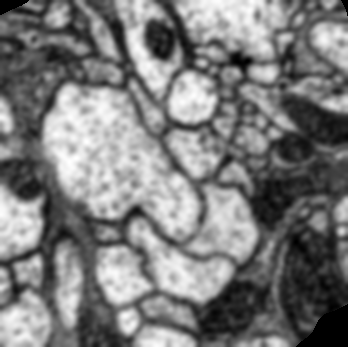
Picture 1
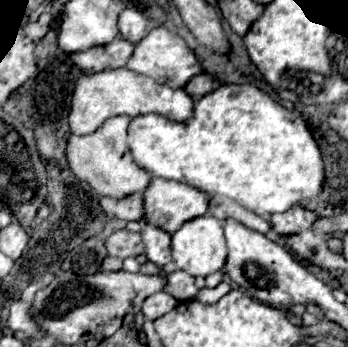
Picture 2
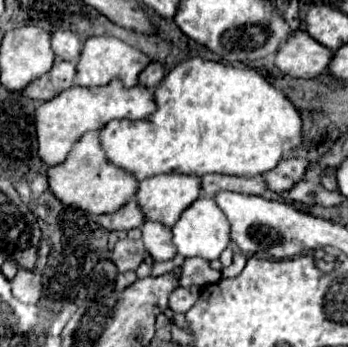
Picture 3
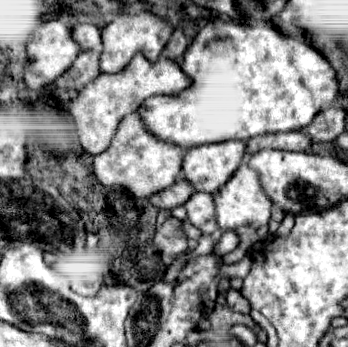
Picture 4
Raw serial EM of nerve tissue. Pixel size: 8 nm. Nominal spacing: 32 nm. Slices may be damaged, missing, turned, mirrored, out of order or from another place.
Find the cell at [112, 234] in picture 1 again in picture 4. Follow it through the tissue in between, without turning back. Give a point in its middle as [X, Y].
[177, 46]

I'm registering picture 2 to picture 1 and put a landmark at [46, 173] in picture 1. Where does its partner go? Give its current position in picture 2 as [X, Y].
[281, 102]

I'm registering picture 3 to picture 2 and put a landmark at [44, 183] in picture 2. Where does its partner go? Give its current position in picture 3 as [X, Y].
[36, 224]

